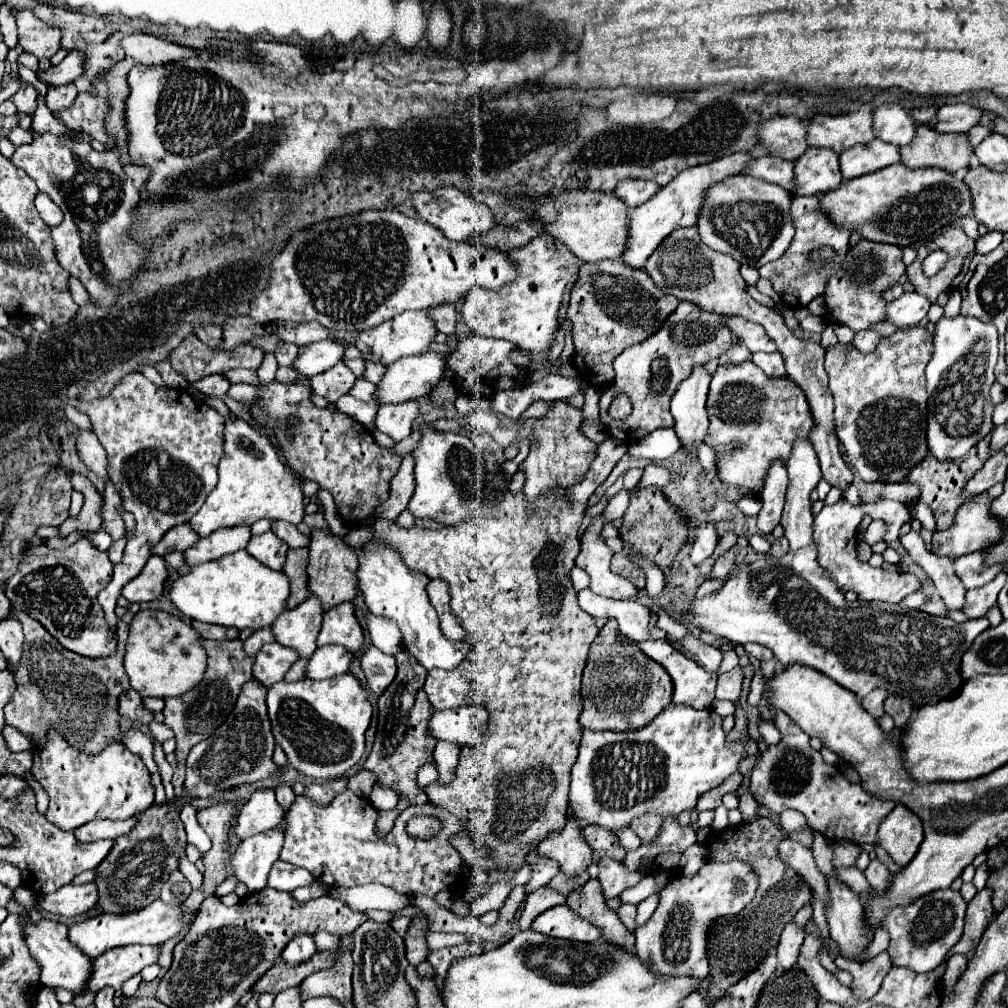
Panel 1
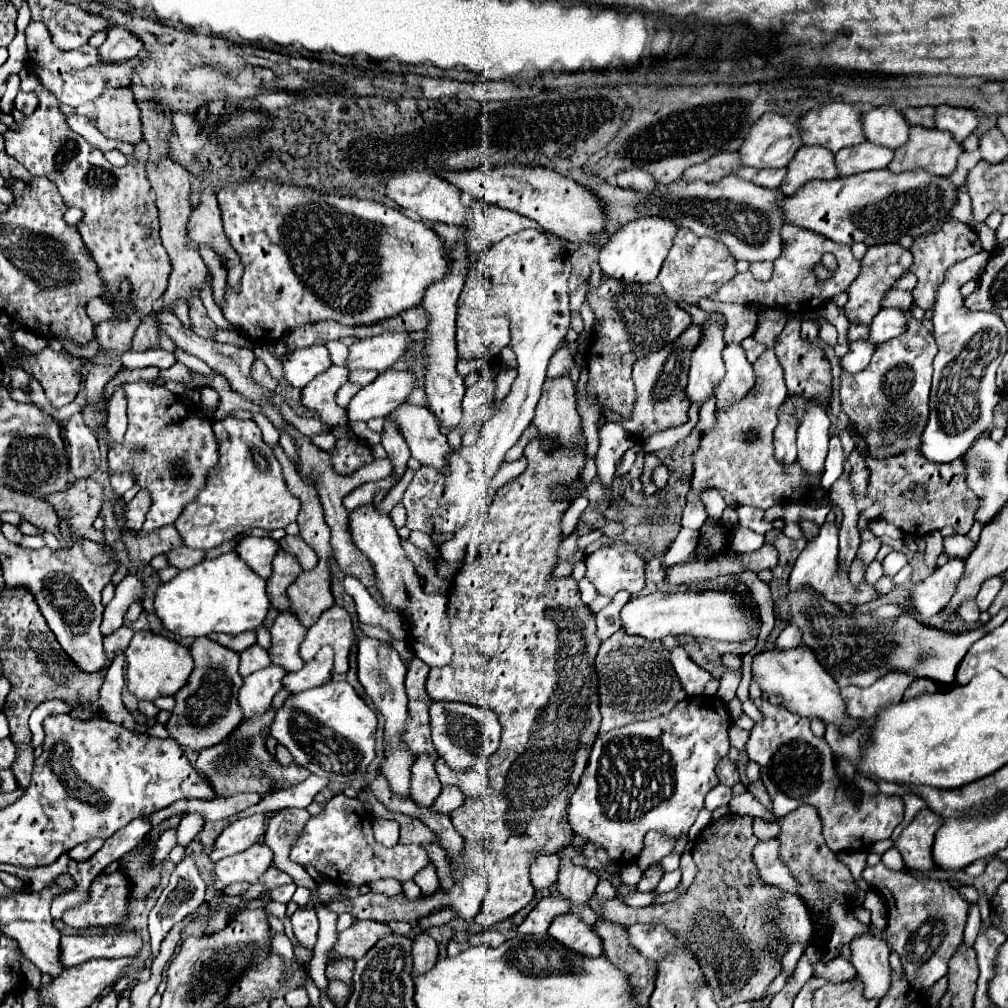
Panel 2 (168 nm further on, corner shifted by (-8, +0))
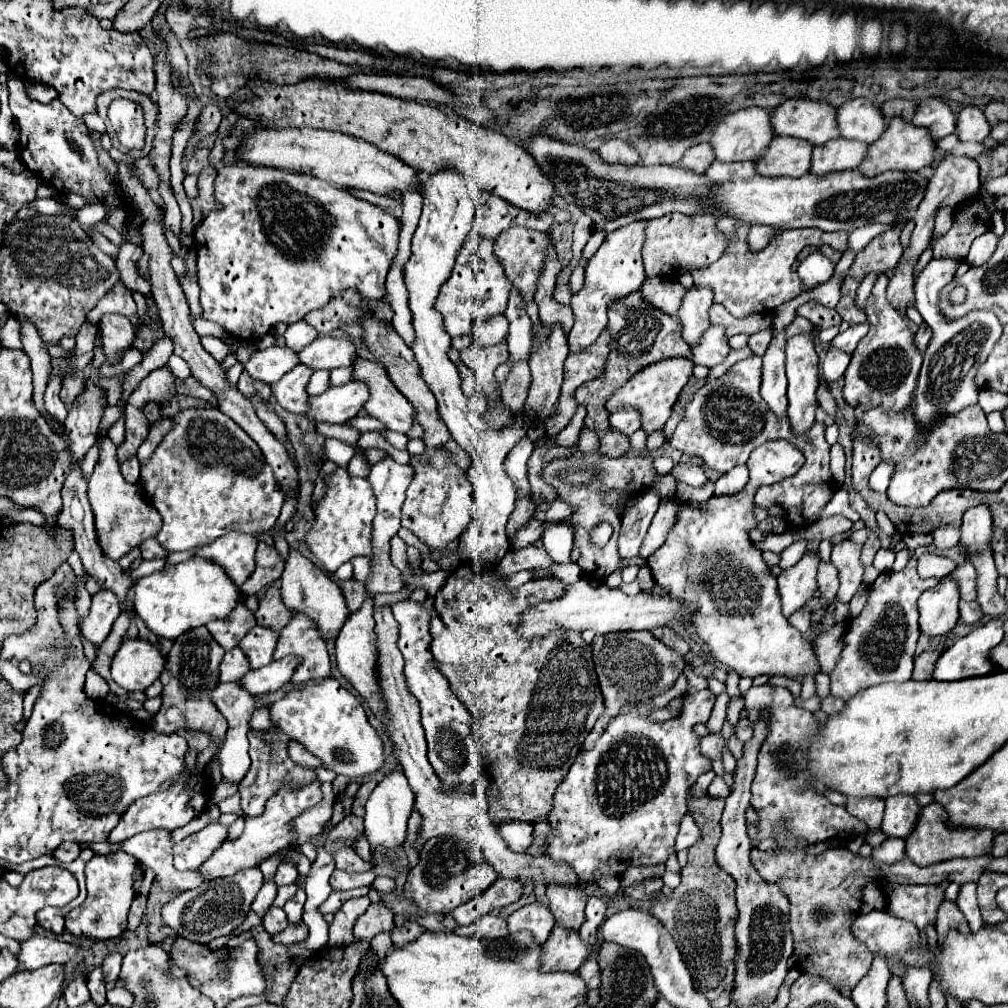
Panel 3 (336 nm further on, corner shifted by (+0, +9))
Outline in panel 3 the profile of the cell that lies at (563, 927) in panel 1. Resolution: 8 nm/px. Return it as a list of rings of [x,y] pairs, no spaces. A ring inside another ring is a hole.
[[[555,926],[547,942],[543,944],[541,970],[543,972],[575,972],[587,956],[587,944],[579,938],[577,932]]]

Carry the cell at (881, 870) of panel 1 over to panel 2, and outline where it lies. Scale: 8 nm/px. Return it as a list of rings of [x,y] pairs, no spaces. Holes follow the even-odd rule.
[[[883,863],[863,869],[863,879],[879,891],[887,907],[887,943],[899,953],[909,983],[915,989],[929,989],[937,979],[947,975],[949,959],[963,941],[963,929],[971,903],[959,895],[947,881],[917,879],[903,871],[893,871]]]

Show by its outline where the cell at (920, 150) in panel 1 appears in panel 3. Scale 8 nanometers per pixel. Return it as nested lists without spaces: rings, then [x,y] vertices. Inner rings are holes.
[[[891,118],[887,124],[887,130],[881,134],[881,138],[873,144],[869,144],[867,150],[867,158],[863,158],[863,162],[857,166],[857,170],[865,176],[877,176],[889,170],[897,170],[897,172],[915,172],[921,170],[925,166],[929,166],[935,156],[935,142],[929,136],[929,130],[917,128],[909,122],[903,122],[901,118]]]

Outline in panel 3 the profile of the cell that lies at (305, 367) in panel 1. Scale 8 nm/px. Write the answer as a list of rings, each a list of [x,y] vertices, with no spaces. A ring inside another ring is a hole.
[[[273,346],[273,348],[267,348],[267,350],[253,352],[251,358],[247,360],[247,364],[243,366],[243,370],[253,380],[261,380],[265,384],[273,384],[287,370],[291,370],[293,366],[297,366],[297,352],[293,352],[291,348]]]

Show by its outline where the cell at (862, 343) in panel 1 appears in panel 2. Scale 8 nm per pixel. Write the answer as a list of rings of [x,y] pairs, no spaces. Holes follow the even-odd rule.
[[[851,341],[847,355],[841,359],[841,367],[851,371],[851,373],[861,371],[861,369],[865,369],[869,365],[873,353],[875,353],[875,347],[871,347],[871,343],[867,343],[867,341]]]

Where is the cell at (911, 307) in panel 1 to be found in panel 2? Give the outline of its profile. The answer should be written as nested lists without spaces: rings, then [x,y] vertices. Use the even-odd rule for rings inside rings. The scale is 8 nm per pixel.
[[[901,307],[881,309],[871,323],[869,341],[873,345],[879,345],[887,339],[899,337],[905,329],[907,329],[907,311],[905,309],[901,309]]]

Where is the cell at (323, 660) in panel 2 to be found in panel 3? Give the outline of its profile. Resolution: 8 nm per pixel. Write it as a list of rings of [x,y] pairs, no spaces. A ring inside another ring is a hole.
[[[285,656],[285,658],[275,660],[275,662],[259,668],[259,670],[249,670],[239,680],[239,686],[243,690],[247,690],[251,696],[275,692],[289,682],[289,678],[293,676],[293,672],[297,668],[297,662],[299,662],[297,656]]]

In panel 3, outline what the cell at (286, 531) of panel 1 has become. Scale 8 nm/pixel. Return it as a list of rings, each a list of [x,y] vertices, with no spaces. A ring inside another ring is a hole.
[[[297,550],[289,552],[289,560],[285,562],[285,572],[279,578],[279,584],[281,598],[287,610],[291,610],[293,614],[307,614],[307,618],[315,622],[317,630],[323,634],[323,640],[327,642],[337,636],[347,616],[351,614],[341,588],[333,580],[329,580],[329,576],[321,568],[317,568],[309,558],[299,554]]]

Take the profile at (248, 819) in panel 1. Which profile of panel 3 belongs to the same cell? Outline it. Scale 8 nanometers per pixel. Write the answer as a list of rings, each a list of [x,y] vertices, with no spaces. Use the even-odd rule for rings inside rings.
[[[221,822],[209,824],[203,830],[189,834],[185,840],[173,844],[173,866],[177,870],[197,870],[213,850],[227,838],[227,826]]]

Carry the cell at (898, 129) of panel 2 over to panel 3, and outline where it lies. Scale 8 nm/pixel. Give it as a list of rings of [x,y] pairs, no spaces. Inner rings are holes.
[[[853,98],[837,108],[839,134],[847,140],[875,142],[887,128],[881,110],[869,98]]]

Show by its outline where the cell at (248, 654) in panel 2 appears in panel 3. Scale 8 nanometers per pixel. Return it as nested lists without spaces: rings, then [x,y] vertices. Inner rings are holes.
[[[233,648],[225,652],[221,664],[219,664],[219,682],[237,682],[243,678],[243,674],[249,670],[247,658],[239,648]]]

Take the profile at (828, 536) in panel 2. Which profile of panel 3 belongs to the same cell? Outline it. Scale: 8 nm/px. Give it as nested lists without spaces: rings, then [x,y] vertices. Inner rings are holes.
[[[805,554],[793,568],[783,570],[783,574],[777,578],[785,618],[803,608],[805,602],[813,598],[813,592],[817,590],[815,576],[819,562],[821,560],[817,554]]]

